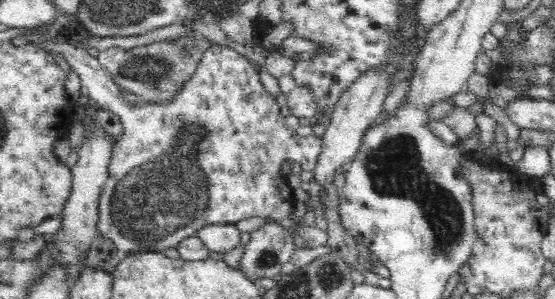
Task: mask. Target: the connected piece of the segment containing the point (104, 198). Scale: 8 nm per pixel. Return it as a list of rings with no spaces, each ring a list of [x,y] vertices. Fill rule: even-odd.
[[[46,35],[46,42],[44,42],[44,51],[50,55],[58,54],[62,60],[66,60],[70,65],[72,71],[74,71],[80,78],[81,84],[86,91],[86,94],[96,100],[97,106],[101,110],[108,110],[117,114],[121,118],[123,124],[123,132],[120,134],[113,143],[112,154],[107,171],[109,172],[108,178],[105,180],[105,184],[102,188],[101,196],[99,198],[99,220],[97,222],[97,229],[99,234],[111,240],[119,252],[123,254],[123,257],[128,256],[128,253],[132,252],[146,252],[155,251],[163,253],[167,249],[176,249],[176,245],[183,241],[185,238],[196,236],[196,232],[203,226],[209,224],[236,224],[244,218],[250,218],[252,216],[260,216],[260,218],[268,218],[267,222],[277,224],[286,230],[289,230],[291,234],[294,234],[296,230],[294,227],[294,195],[293,191],[287,185],[282,184],[280,180],[284,178],[284,171],[282,171],[282,164],[284,162],[298,162],[301,169],[304,171],[313,171],[320,154],[322,154],[324,148],[324,137],[316,136],[314,133],[310,133],[308,137],[300,136],[294,131],[286,127],[285,122],[285,110],[278,106],[276,97],[266,92],[264,84],[260,82],[260,69],[254,68],[244,56],[240,56],[236,50],[232,50],[228,46],[221,46],[218,43],[212,43],[212,46],[204,52],[204,56],[198,62],[198,68],[193,74],[192,78],[188,82],[184,83],[184,86],[180,92],[170,102],[164,104],[146,102],[133,105],[123,95],[122,91],[117,87],[117,84],[112,80],[109,72],[99,63],[99,60],[88,54],[88,48],[77,48],[74,44],[68,44],[64,40],[57,40],[53,36]]]

